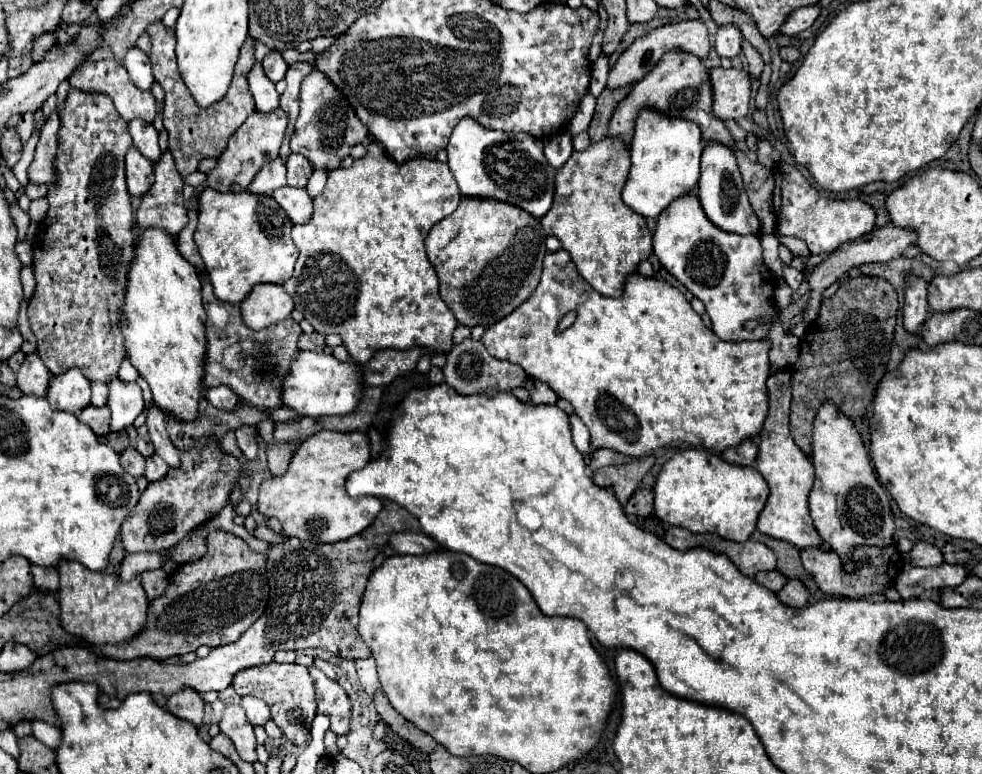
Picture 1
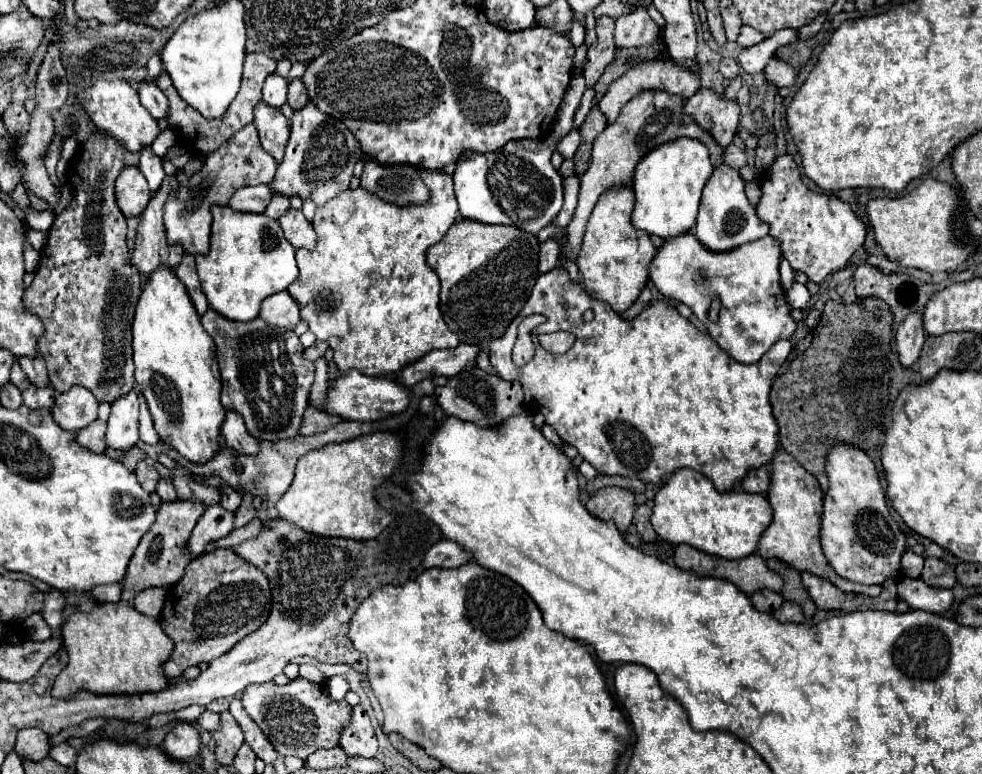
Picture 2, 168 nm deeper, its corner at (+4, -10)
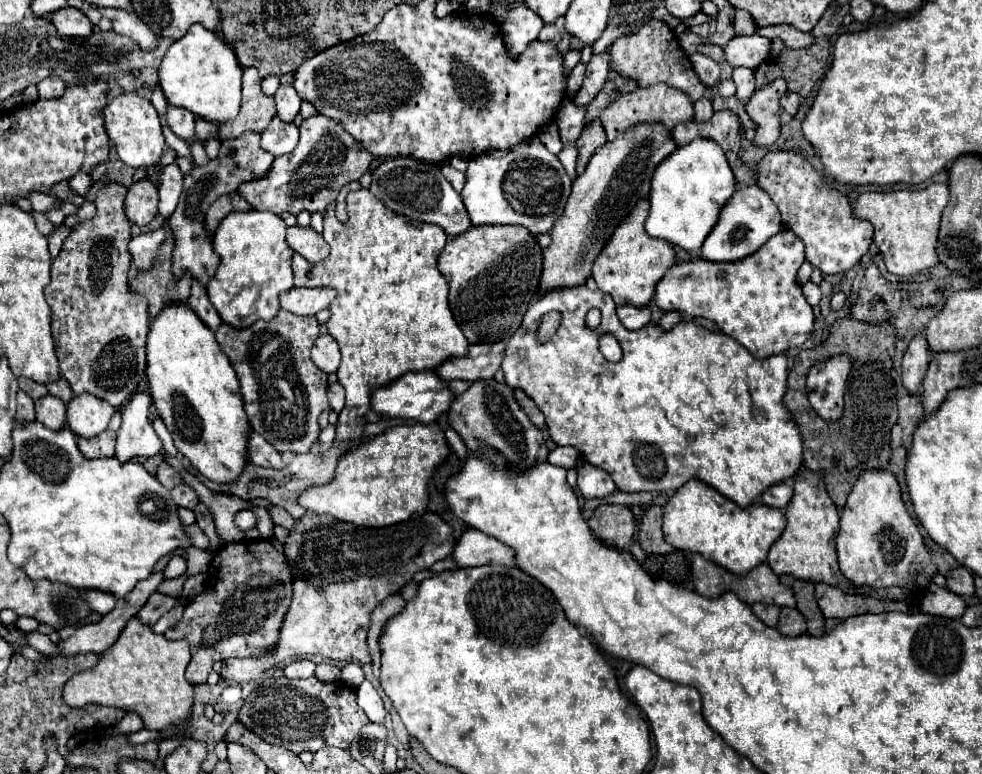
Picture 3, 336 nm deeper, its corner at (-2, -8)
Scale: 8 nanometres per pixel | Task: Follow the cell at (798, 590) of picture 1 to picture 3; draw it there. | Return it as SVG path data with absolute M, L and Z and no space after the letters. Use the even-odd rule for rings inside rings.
M782 608L780 610L780 622L778 622L778 632L788 634L788 636L798 636L806 632L806 620L796 608Z

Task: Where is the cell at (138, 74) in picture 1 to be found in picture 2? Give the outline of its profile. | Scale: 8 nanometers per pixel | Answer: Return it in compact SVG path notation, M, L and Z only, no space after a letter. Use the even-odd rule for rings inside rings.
M140 82L138 96L140 96L140 102L144 104L144 108L152 114L152 118L156 118L156 120L168 118L168 114L170 114L168 98L166 98L166 94L156 84Z

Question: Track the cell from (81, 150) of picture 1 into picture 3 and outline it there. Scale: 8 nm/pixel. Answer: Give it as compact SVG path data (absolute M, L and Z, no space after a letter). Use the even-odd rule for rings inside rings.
M110 182L110 184L104 184L100 188L100 192L96 194L96 214L94 218L86 220L86 222L80 222L80 224L74 224L72 226L72 232L70 236L64 240L62 244L62 250L60 254L52 260L52 272L50 272L50 284L44 288L44 296L46 296L46 302L52 310L52 338L54 338L54 344L56 344L56 358L60 360L60 374L68 380L70 388L74 394L82 394L82 392L90 392L102 400L106 400L108 404L112 404L114 408L120 408L132 394L134 390L138 388L142 376L144 376L144 370L146 370L146 352L144 352L144 346L146 346L146 334L148 334L148 322L150 322L150 316L148 316L148 302L144 298L144 294L140 292L134 292L130 286L128 286L128 268L130 268L130 252L128 252L128 244L132 240L132 234L130 234L130 228L132 228L132 222L126 218L124 214L124 196L126 196L126 186L118 184L118 182Z

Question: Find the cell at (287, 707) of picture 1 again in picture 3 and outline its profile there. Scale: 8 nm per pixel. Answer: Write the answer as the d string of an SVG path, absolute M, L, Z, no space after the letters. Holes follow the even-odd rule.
M316 676L306 680L290 680L290 678L264 678L256 690L244 700L244 706L238 712L238 720L264 738L270 744L284 746L286 750L300 754L300 752L316 752L322 746L336 746L348 750L350 742L356 738L360 728L368 722L366 712L356 704L356 692L346 688L342 682L320 682Z

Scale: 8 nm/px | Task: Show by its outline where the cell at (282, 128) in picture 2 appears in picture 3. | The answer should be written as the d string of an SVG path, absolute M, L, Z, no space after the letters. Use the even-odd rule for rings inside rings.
M274 116L268 128L262 132L262 148L274 156L292 152L296 144L298 144L298 126L294 122L282 122L278 116Z

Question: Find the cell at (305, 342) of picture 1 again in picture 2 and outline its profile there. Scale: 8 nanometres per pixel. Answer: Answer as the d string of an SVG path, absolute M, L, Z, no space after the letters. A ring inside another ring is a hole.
M318 340L318 342L314 344L314 346L310 346L310 348L306 348L306 350L304 350L304 358L306 358L306 360L312 360L312 362L314 362L314 360L322 358L326 350L328 350L328 344L326 344L326 342L320 342L320 340Z

